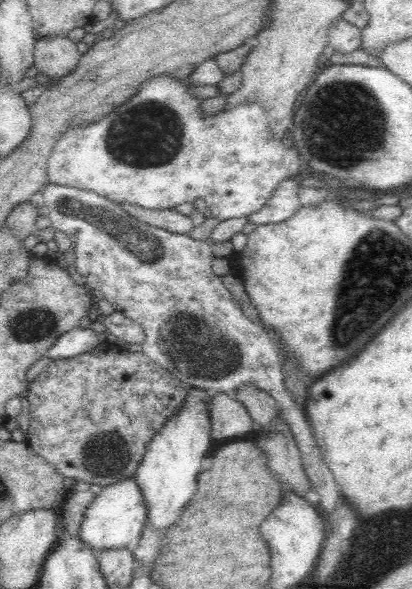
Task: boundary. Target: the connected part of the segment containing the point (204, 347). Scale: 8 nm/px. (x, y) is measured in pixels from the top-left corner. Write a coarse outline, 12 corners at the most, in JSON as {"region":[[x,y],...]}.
{"region":[[40,190],[76,272],[190,388],[276,402],[320,510],[340,488],[212,242]]}

